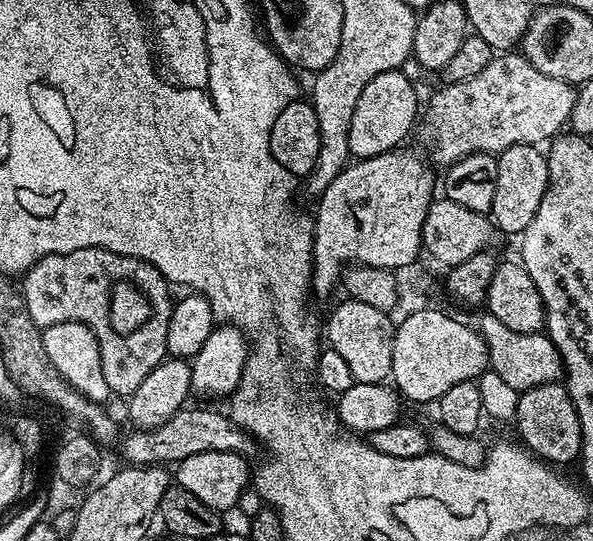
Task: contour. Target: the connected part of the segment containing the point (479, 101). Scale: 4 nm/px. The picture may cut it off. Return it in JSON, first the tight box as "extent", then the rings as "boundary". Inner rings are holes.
{"extent":[418,53,577,169],"boundary":[[[522,53],[497,54],[478,77],[441,88],[433,93],[428,108],[423,108],[418,123],[423,150],[441,169],[475,151],[499,153],[515,143],[540,145],[543,139],[551,140],[571,120],[577,92],[571,83],[538,73]]]}

